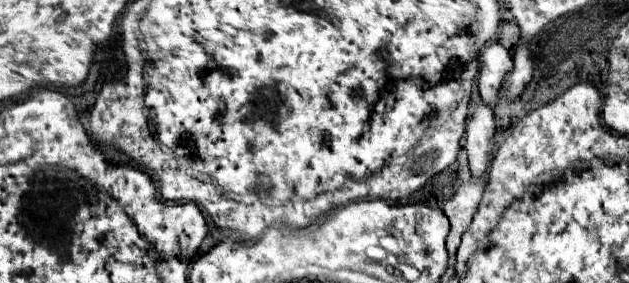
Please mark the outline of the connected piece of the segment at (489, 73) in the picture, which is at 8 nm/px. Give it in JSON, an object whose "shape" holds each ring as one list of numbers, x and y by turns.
{"shape":[[495,39,487,41,479,55,479,93,489,101,491,107,499,101,499,87,503,83,505,73,513,67,513,59,509,51]]}

